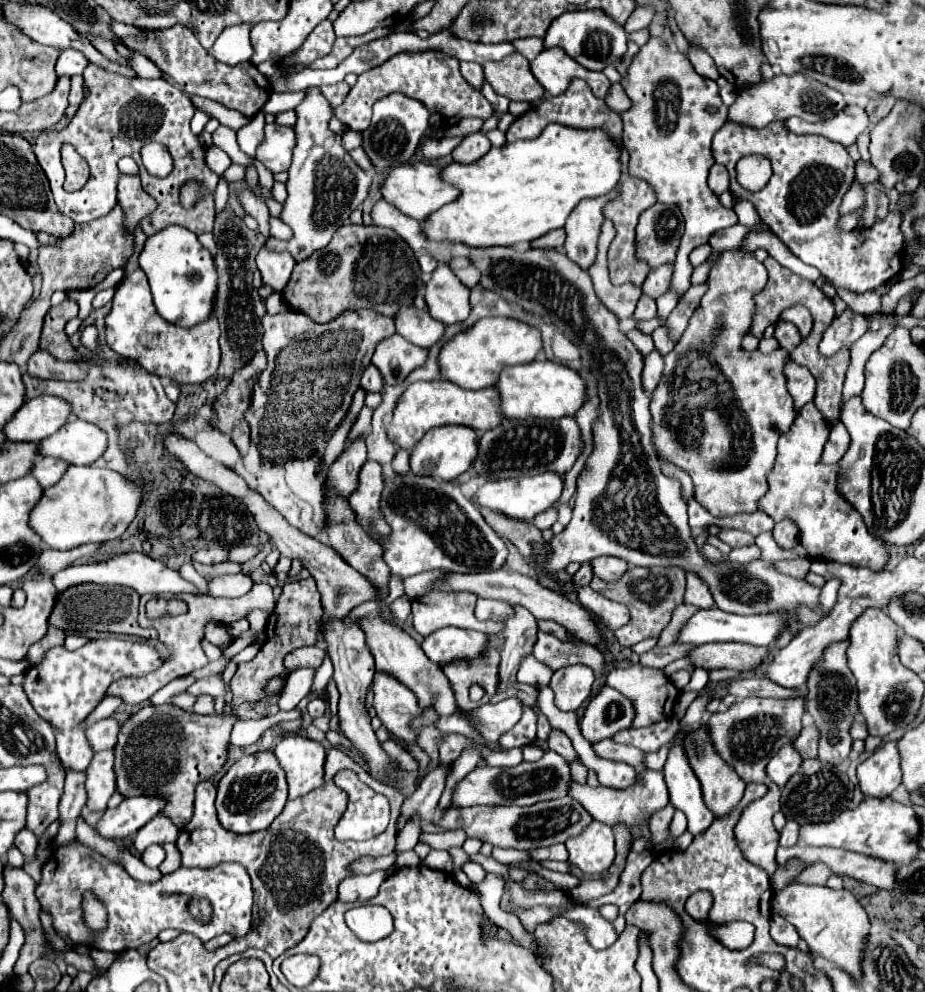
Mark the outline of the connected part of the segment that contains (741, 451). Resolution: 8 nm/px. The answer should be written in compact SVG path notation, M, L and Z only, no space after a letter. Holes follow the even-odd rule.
M721 250L715 254L717 260L711 264L707 276L707 292L677 346L665 354L665 370L651 396L651 430L659 460L685 470L695 484L695 500L713 516L725 518L757 510L757 500L767 490L765 478L775 462L777 440L789 430L797 412L783 374L783 368L791 358L789 352L779 348L771 354L763 354L759 350L749 352L741 348L741 340L749 332L755 314L755 296L767 284L763 262L749 250ZM669 414L683 414L681 432L669 428Z

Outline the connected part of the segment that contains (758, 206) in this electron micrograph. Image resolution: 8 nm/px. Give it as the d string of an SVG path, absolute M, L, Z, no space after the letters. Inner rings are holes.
M777 120L777 122L771 122L769 126L765 126L765 128L761 128L761 130L753 130L753 128L747 128L747 126L723 126L717 134L715 134L715 138L713 138L713 156L715 156L715 160L719 162L719 164L723 164L727 170L729 170L729 190L731 190L731 194L735 196L735 198L739 198L739 200L749 200L753 206L755 206L755 210L757 210L757 214L761 216L761 220L765 222L765 226L781 240L781 242L785 242L785 246L797 256L797 258L801 258L803 262L807 262L809 266L815 266L819 272L821 272L821 276L823 278L827 278L833 286L841 286L841 288L847 288L847 290L853 290L853 292L867 292L867 290L877 290L881 284L887 284L887 280L893 280L895 276L899 276L899 272L901 272L901 266L903 266L903 262L901 262L901 250L903 250L903 234L901 234L901 230L899 230L899 224L901 224L901 216L899 214L891 214L889 212L889 216L883 220L883 222L877 222L875 226L871 226L871 228L865 228L865 230L851 230L851 232L839 232L839 230L835 230L835 224L837 224L837 220L839 220L839 204L841 204L841 198L843 198L843 194L849 190L849 186L853 184L853 166L855 166L855 162L849 158L849 154L847 154L847 150L845 150L845 146L841 146L841 144L837 144L837 142L833 142L833 140L829 140L829 138L823 138L823 136L797 136L797 134L793 134L793 132L789 132L787 128L785 128L785 122L783 120ZM745 154L767 154L767 158L771 160L771 164L773 164L773 176L771 176L771 180L767 182L767 186L763 188L763 190L759 190L759 192L747 192L747 190L743 190L739 184L737 184L737 180L735 180L735 162L741 158L741 156L745 156Z

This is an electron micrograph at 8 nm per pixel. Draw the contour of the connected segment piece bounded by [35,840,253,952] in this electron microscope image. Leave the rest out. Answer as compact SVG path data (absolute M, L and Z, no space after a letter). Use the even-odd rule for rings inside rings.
M73 840L61 848L55 848L51 858L43 864L41 880L37 884L35 896L41 902L41 910L51 914L53 930L59 936L79 942L85 938L85 926L81 926L81 894L93 890L109 910L109 930L97 938L97 948L125 952L151 942L165 928L177 928L181 932L191 932L209 942L215 936L231 934L233 938L243 938L251 930L251 910L253 910L253 890L251 878L241 864L221 864L211 870L201 868L179 868L177 872L163 876L159 882L145 884L133 880L123 866L117 866L109 858L93 852L89 846ZM191 898L205 898L211 904L211 920L199 922L189 912Z

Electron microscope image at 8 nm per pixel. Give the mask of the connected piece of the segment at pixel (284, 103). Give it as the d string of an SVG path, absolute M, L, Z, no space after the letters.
M305 90L301 92L273 92L267 100L267 104L263 106L263 112L271 112L271 114L279 114L281 110L293 110L297 106L297 102L301 102L305 98Z

